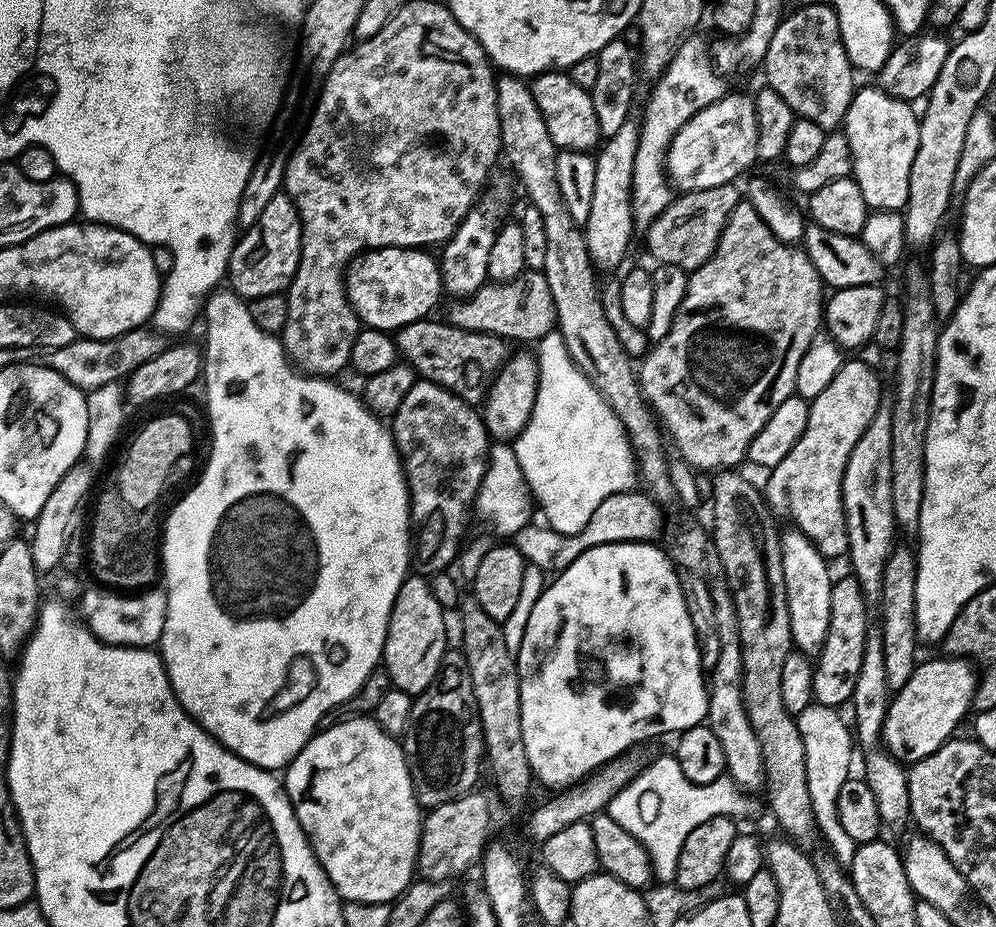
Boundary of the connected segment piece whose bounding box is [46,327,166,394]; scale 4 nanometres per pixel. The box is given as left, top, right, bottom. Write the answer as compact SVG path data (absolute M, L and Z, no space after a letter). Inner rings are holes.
M147 327L135 328L126 334L118 334L114 338L102 338L101 340L90 340L78 338L70 342L70 346L53 348L47 353L46 363L53 368L66 382L70 382L81 392L87 394L98 390L98 386L115 384L123 381L142 362L154 358L159 352L163 352L166 341L163 335L149 330Z

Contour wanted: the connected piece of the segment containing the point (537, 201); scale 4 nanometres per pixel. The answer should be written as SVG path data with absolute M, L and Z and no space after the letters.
M511 74L501 75L496 81L496 105L503 159L508 159L507 167L516 173L523 195L524 192L528 195L527 203L542 214L542 227L546 230L546 262L542 271L554 298L556 328L566 342L572 361L604 395L614 414L618 414L628 441L632 443L638 476L645 484L643 487L657 502L673 499L672 480L668 477L670 464L664 461L664 448L660 445L661 429L644 399L644 393L640 391L633 357L622 350L622 344L614 334L614 326L606 322L600 301L601 285L596 280L598 274L588 253L584 229L570 218L570 212L562 202L562 190L558 190L558 149L546 130L542 110L538 110L538 102L534 102L531 87L521 77Z

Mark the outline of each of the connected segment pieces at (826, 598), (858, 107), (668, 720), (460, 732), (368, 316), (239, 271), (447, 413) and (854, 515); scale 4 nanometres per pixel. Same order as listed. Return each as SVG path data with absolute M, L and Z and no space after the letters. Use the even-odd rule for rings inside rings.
M795 530L786 531L780 538L782 552L782 574L786 582L786 598L790 610L790 634L793 645L805 654L819 653L830 626L830 590L834 575L828 569L829 561L806 538L806 534Z
M879 86L862 87L856 90L846 110L842 131L846 142L850 142L852 155L852 176L862 190L862 198L869 209L882 212L895 212L903 209L910 194L910 166L914 166L914 154L918 154L918 134L920 133L920 116L911 103L898 100L886 94Z
M647 542L594 545L587 548L570 566L555 573L553 580L556 581L545 587L538 602L534 602L530 610L522 646L514 656L517 674L520 675L522 739L526 744L526 756L529 758L533 777L539 782L541 780L546 787L554 788L550 790L563 790L584 780L615 756L621 756L629 748L643 745L643 740L648 740L651 736L664 736L667 732L679 734L696 724L705 723L708 714L706 672L705 669L704 672L700 669L700 644L696 641L698 633L692 624L690 600L686 595L685 585L680 585L682 576L671 555L665 549L663 552L655 546L655 543Z
M462 651L445 652L431 686L413 699L402 743L416 800L425 809L454 802L477 787L485 749L471 672Z
M374 248L360 253L344 274L344 292L361 325L365 328L377 328L392 334L397 328L406 326L415 320L423 320L428 312L442 297L440 266L435 255L424 248Z
M280 191L270 198L266 210L262 210L262 218L253 228L247 229L237 239L232 257L228 263L227 279L232 279L231 291L241 298L265 296L275 292L283 293L300 261L300 219L298 210L287 192Z
M420 378L390 417L392 440L408 484L408 518L412 534L410 568L425 578L457 563L468 515L474 512L479 486L486 474L490 437L484 417L450 390Z
M882 406L874 418L870 418L870 426L862 430L862 438L858 438L854 450L850 450L842 478L842 502L848 535L846 560L852 563L851 575L856 577L864 599L869 602L879 601L884 567L888 555L894 551L892 535L898 532L890 498L890 445L893 438L891 407Z

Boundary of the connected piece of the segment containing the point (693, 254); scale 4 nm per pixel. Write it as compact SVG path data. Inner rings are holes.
M735 183L723 184L677 195L646 230L648 252L653 256L653 261L678 266L691 274L695 268L702 266L702 262L709 260L718 246L722 230L728 225L734 206L741 203L742 192L736 187Z

